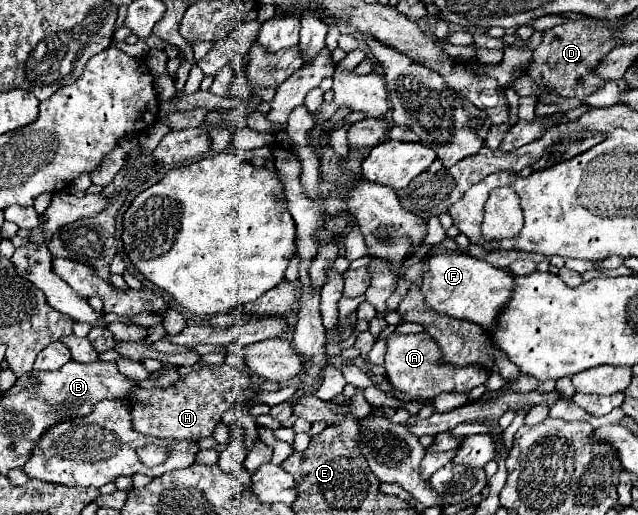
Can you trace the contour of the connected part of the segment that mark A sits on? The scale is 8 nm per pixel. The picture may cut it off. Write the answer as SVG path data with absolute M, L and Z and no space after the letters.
M389 333L387 337L387 353L385 353L385 369L389 383L413 397L437 397L439 393L469 393L473 387L487 383L489 371L481 365L465 365L465 367L453 367L449 363L443 363L439 345L427 335L399 335Z

